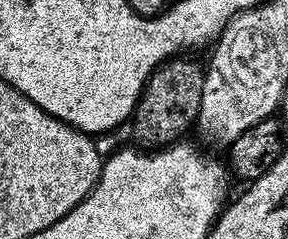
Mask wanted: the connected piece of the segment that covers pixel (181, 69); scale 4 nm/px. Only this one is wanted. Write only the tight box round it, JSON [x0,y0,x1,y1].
[129,57,205,148]

